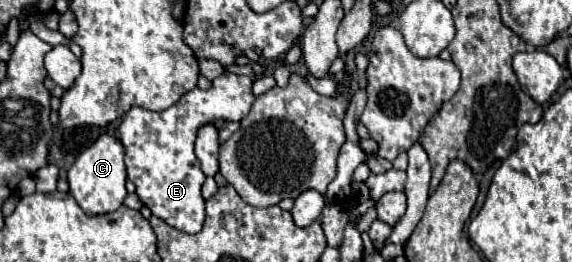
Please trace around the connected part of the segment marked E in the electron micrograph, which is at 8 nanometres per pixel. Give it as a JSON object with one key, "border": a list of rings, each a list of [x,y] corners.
{"border":[[[222,74],[220,78],[212,80],[210,90],[194,88],[186,92],[176,102],[176,106],[164,112],[152,112],[134,106],[124,116],[118,128],[118,136],[126,148],[128,178],[134,182],[136,194],[152,210],[154,216],[188,234],[196,234],[202,230],[204,198],[200,194],[200,188],[206,176],[194,154],[196,132],[210,120],[242,120],[248,116],[252,104],[252,78]]]}

